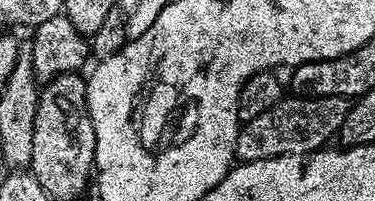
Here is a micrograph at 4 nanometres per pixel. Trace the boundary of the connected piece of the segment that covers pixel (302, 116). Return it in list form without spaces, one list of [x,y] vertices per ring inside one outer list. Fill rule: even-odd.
[[[328,96],[327,98],[283,97],[268,112],[256,116],[239,129],[238,143],[234,149],[239,163],[275,158],[289,154],[311,154],[313,150],[321,150],[331,137],[337,135],[344,124],[344,116],[348,116],[351,103],[344,98]]]

